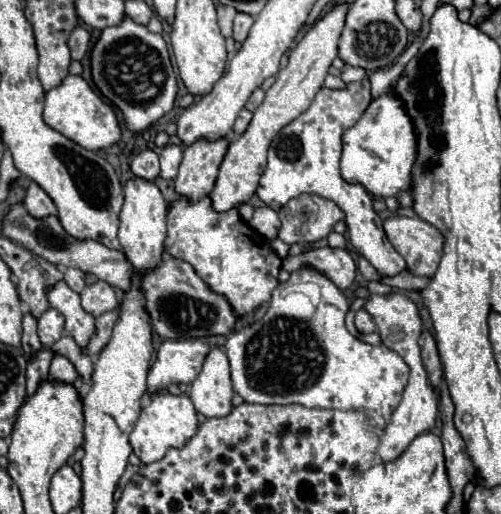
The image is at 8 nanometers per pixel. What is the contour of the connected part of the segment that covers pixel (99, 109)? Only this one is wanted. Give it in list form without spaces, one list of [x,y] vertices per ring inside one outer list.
[[[80,75],[64,77],[58,87],[52,87],[46,93],[44,123],[90,151],[110,147],[120,139],[120,125],[118,125],[116,113],[112,111],[110,105],[106,105],[100,99],[100,95]]]

